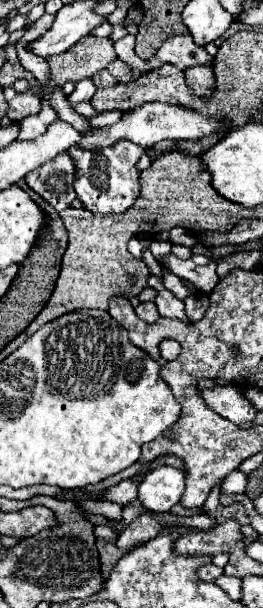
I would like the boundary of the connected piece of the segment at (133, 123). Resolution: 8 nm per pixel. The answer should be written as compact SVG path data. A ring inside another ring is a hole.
M152 102L144 104L136 110L130 110L128 114L122 116L120 122L104 128L92 128L84 132L84 140L76 144L78 148L108 148L116 144L116 140L134 140L134 144L148 148L160 140L200 140L202 136L208 136L212 132L222 132L224 122L218 122L212 118L204 118L202 114L182 108L182 106L172 106L172 104L162 104L162 102Z

